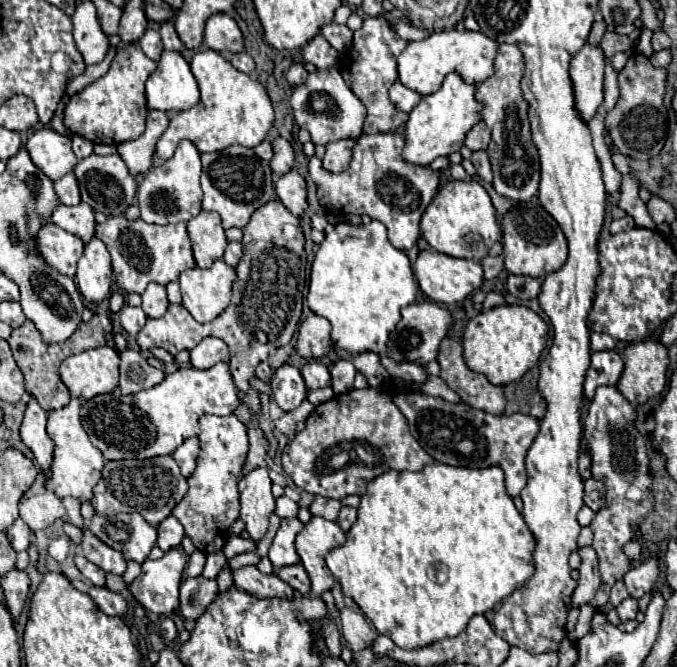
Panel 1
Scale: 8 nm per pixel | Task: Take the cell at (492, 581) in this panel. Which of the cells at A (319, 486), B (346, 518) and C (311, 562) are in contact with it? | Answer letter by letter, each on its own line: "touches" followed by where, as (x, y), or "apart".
A: touches (395, 470)
B: touches (354, 521)
C: touches (328, 553)

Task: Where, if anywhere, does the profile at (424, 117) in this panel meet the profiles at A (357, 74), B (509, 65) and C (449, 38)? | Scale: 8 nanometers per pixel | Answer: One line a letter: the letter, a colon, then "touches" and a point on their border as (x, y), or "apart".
A: touches (405, 122)
B: touches (478, 102)
C: touches (444, 79)

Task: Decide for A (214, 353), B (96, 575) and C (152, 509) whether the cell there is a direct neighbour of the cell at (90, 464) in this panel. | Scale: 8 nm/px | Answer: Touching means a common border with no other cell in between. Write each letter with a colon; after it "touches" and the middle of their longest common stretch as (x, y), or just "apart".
A: apart
B: apart
C: touches (98, 481)

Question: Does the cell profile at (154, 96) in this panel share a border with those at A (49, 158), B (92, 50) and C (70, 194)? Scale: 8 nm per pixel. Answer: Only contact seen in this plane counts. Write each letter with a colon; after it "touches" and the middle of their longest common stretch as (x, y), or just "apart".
A: apart
B: apart
C: apart

